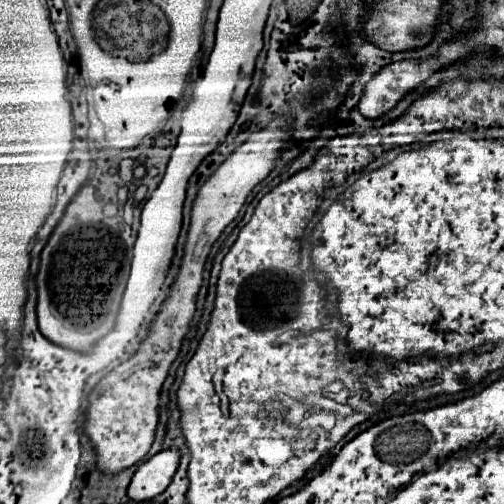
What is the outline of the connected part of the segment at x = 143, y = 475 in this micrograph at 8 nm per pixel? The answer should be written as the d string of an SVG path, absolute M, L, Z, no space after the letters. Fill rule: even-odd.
M171 447L171 449L163 449L161 453L141 463L129 485L129 491L127 491L129 499L147 501L163 493L179 467L179 459L181 459L179 451Z

